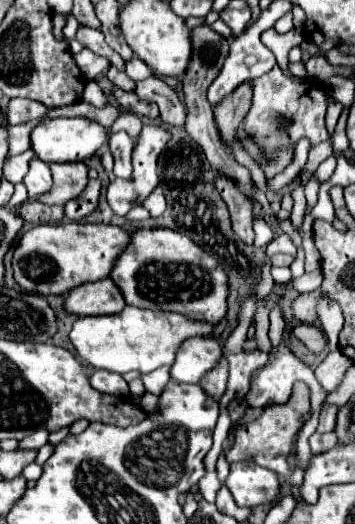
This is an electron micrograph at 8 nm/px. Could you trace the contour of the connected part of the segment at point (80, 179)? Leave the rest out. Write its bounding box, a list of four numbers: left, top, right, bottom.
[36,163,88,205]

